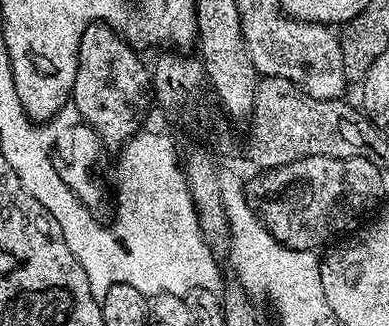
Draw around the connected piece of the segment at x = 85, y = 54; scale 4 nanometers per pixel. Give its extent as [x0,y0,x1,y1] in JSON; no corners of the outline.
[70,22,153,143]

